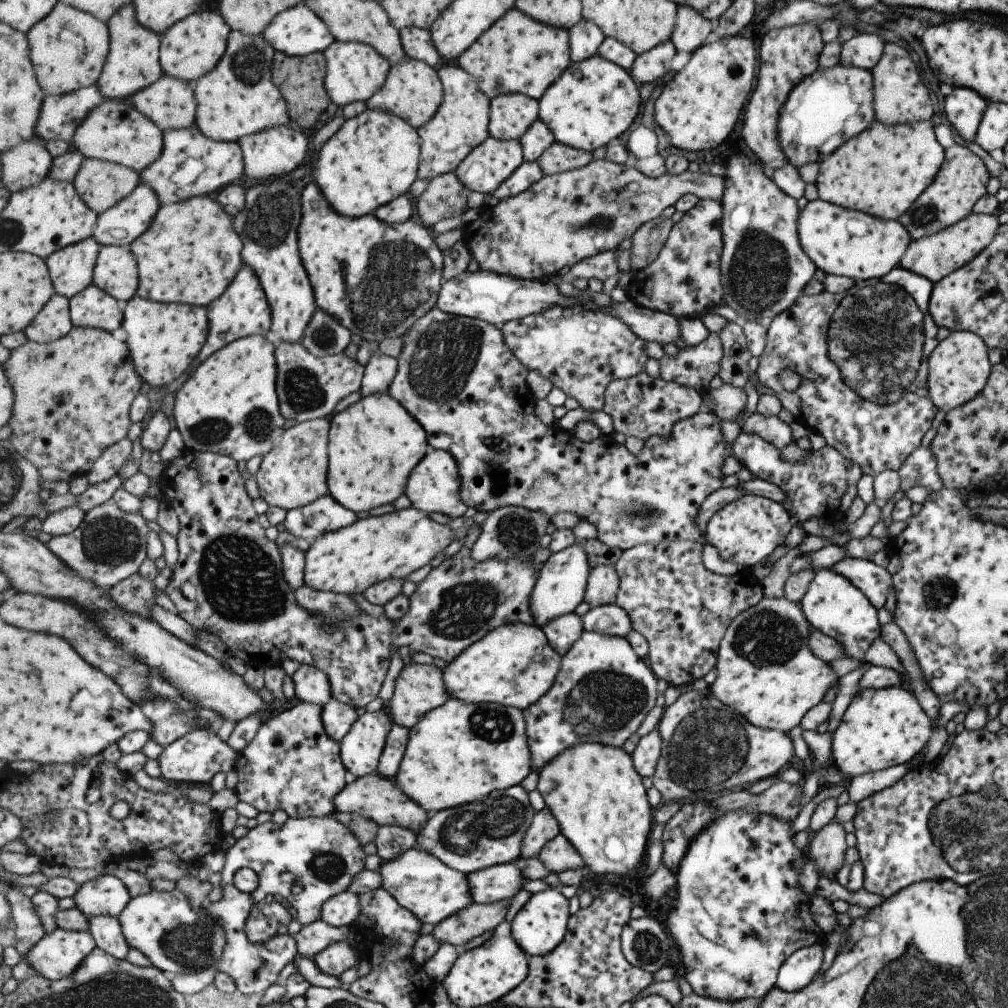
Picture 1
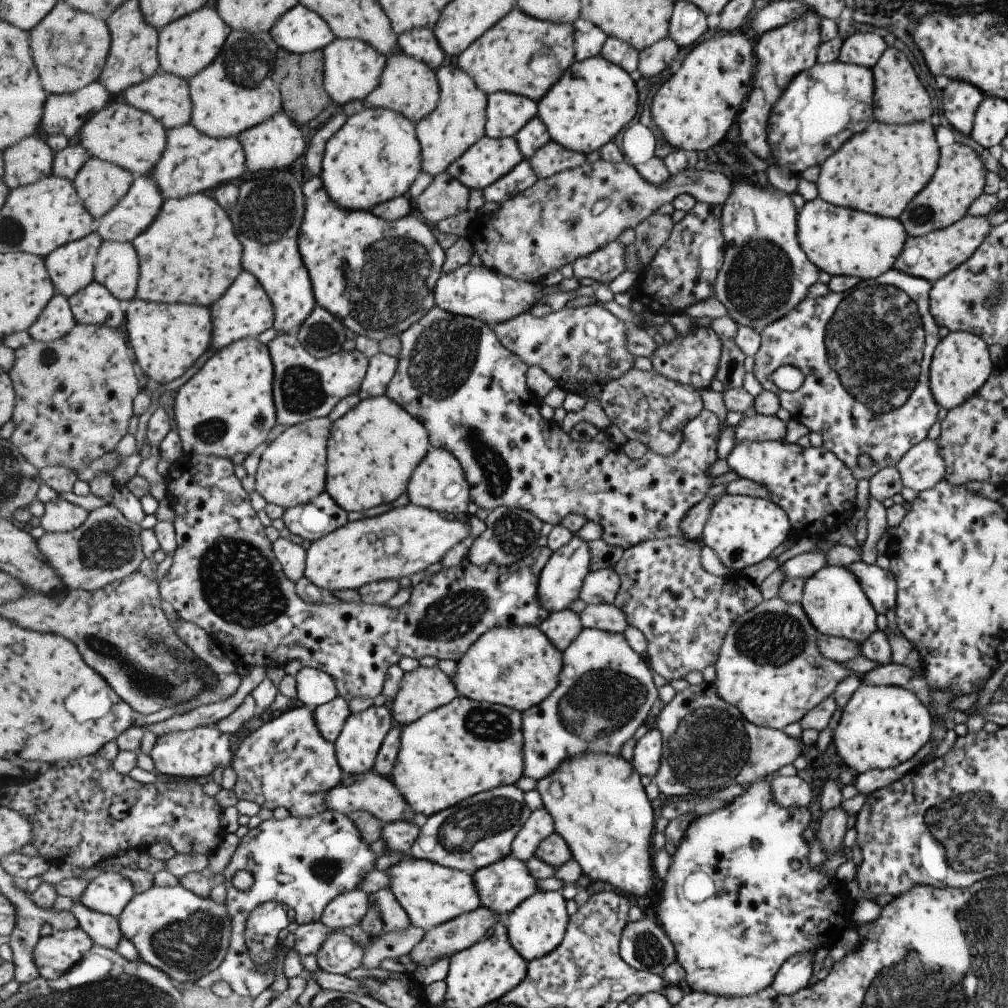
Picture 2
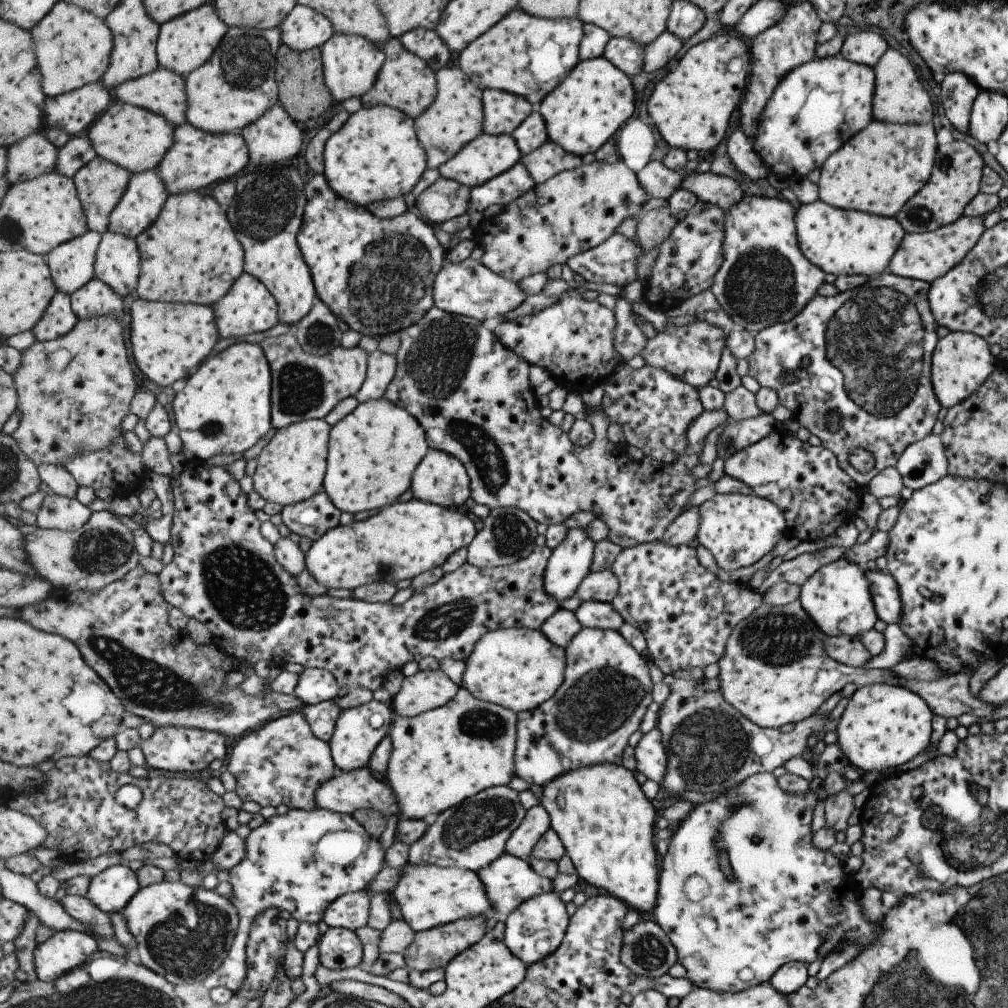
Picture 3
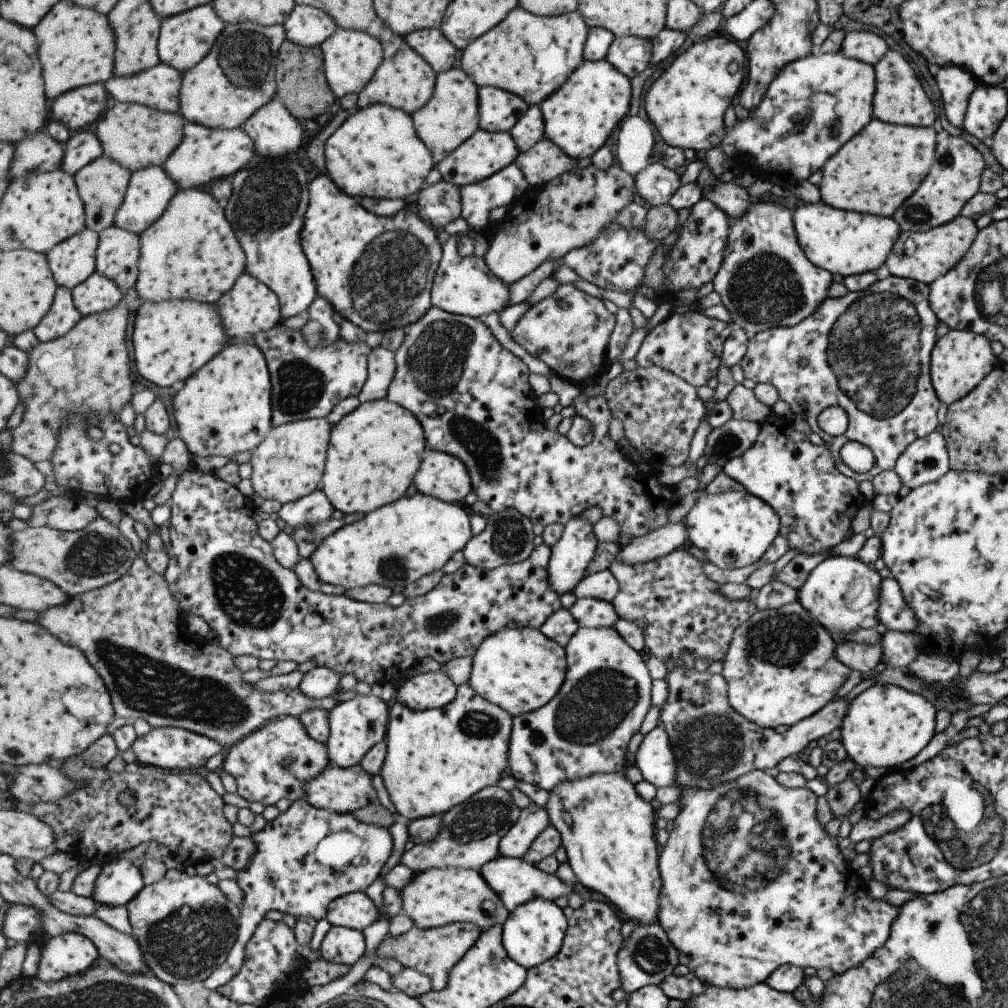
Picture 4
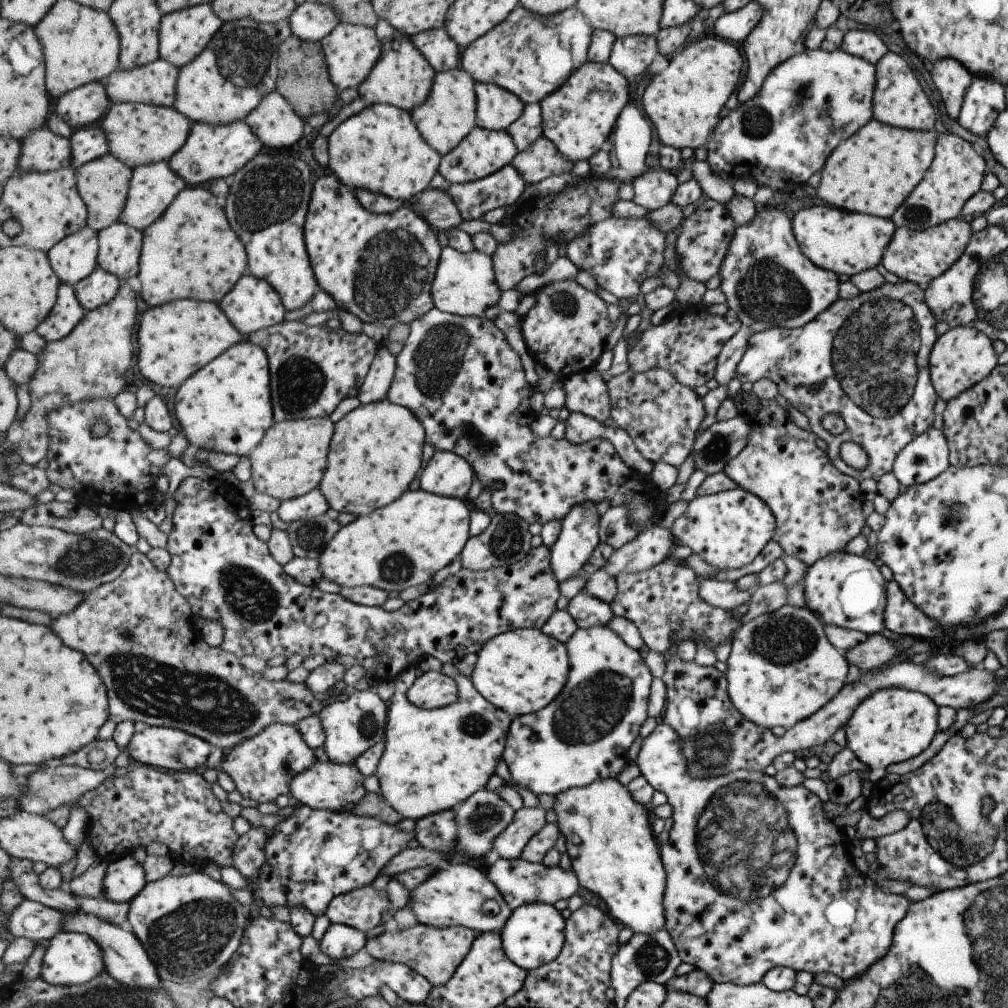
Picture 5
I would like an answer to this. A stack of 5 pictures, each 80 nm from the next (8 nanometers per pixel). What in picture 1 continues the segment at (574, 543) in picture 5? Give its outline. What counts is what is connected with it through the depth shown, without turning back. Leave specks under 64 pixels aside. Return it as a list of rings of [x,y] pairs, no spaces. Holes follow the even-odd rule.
[[[580,542],[562,552],[552,554],[544,570],[540,572],[540,581],[537,582],[531,598],[531,607],[538,626],[545,626],[577,610],[577,606],[585,601],[592,570],[589,556]]]

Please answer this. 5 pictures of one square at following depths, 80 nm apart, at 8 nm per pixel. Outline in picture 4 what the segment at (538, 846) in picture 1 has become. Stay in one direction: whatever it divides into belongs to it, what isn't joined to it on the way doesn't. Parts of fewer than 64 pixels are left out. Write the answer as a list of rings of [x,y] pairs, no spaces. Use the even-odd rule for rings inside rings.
[[[531,802],[527,808],[521,810],[517,824],[512,826],[503,838],[500,855],[524,858],[549,825],[551,825],[549,811]]]

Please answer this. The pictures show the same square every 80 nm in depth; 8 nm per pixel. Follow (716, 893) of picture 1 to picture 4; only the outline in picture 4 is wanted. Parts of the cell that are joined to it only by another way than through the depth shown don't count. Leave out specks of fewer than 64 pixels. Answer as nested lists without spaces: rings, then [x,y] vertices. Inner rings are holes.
[[[660,725],[660,726],[659,726],[659,727],[658,727],[658,728],[655,728],[655,730],[652,730],[652,731],[651,731],[651,732],[650,732],[650,733],[649,733],[649,734],[647,734],[647,736],[644,736],[644,739],[643,739],[643,742],[642,742],[642,743],[641,743],[641,744],[640,744],[640,746],[639,746],[639,748],[638,748],[638,751],[637,751],[637,752],[636,752],[636,754],[635,754],[635,765],[636,765],[636,766],[637,766],[637,767],[638,767],[638,768],[639,768],[639,769],[640,769],[640,772],[641,772],[641,773],[642,773],[642,776],[643,776],[643,778],[645,778],[645,779],[647,779],[647,780],[648,780],[648,781],[649,781],[649,782],[651,782],[651,784],[654,784],[654,785],[655,785],[655,787],[656,787],[656,788],[657,788],[657,789],[659,789],[659,788],[663,788],[663,787],[667,787],[667,786],[668,786],[668,787],[671,787],[671,786],[674,786],[674,787],[676,787],[676,788],[677,788],[677,789],[678,789],[678,790],[679,790],[679,792],[681,792],[681,794],[680,794],[680,797],[679,797],[679,803],[678,803],[678,805],[679,805],[679,806],[680,806],[680,811],[679,811],[679,814],[678,814],[678,815],[677,815],[677,816],[676,816],[676,817],[675,817],[675,818],[674,818],[674,821],[675,821],[675,828],[673,828],[673,831],[672,831],[672,832],[671,832],[671,833],[670,833],[670,836],[669,836],[669,839],[668,839],[668,840],[667,840],[667,844],[665,844],[665,847],[663,847],[663,848],[661,848],[661,850],[660,850],[660,862],[661,862],[661,873],[662,873],[662,875],[663,875],[663,876],[664,876],[664,888],[663,888],[663,889],[662,889],[662,890],[661,890],[661,902],[660,902],[660,906],[661,906],[661,908],[660,908],[660,917],[659,917],[659,924],[660,924],[660,926],[661,926],[661,927],[662,927],[662,928],[663,928],[663,929],[664,929],[664,930],[665,930],[665,931],[666,931],[666,932],[667,932],[667,935],[668,935],[668,936],[669,936],[669,939],[670,939],[670,940],[671,940],[671,943],[672,943],[672,944],[673,944],[673,945],[674,945],[674,946],[675,946],[675,948],[677,948],[677,951],[678,951],[678,952],[679,952],[679,955],[680,955],[680,964],[682,964],[682,965],[685,965],[685,966],[686,966],[686,967],[688,967],[688,969],[689,969],[689,972],[693,972],[693,974],[695,974],[695,975],[696,975],[696,976],[697,976],[697,978],[699,978],[699,979],[700,979],[700,980],[701,980],[701,982],[703,982],[703,983],[704,983],[704,985],[706,985],[706,986],[715,986],[715,987],[716,987],[716,988],[735,988],[735,990],[738,990],[738,989],[741,989],[741,988],[750,988],[750,987],[751,987],[751,986],[754,986],[754,985],[757,985],[757,984],[758,984],[758,983],[761,983],[761,982],[764,982],[764,981],[765,981],[765,978],[767,978],[767,976],[769,976],[769,974],[771,974],[771,972],[773,972],[773,970],[775,970],[775,968],[778,968],[778,967],[779,967],[779,966],[783,966],[783,965],[787,965],[787,966],[797,966],[797,968],[801,968],[801,969],[805,969],[805,968],[813,968],[813,969],[814,969],[814,970],[817,970],[817,969],[821,969],[821,968],[825,968],[825,969],[827,969],[827,968],[828,968],[828,969],[829,969],[829,970],[831,970],[831,971],[832,971],[832,972],[833,972],[833,974],[834,974],[834,975],[841,975],[841,972],[845,972],[845,970],[849,970],[849,968],[855,968],[855,966],[861,966],[861,964],[863,964],[863,962],[865,962],[865,958],[871,958],[871,957],[872,957],[872,956],[873,956],[873,954],[875,954],[875,953],[876,953],[876,952],[877,952],[877,950],[879,950],[879,949],[880,949],[880,948],[881,948],[881,946],[885,946],[885,942],[887,942],[887,938],[889,938],[889,926],[891,926],[891,922],[893,922],[893,920],[895,920],[895,918],[897,918],[897,910],[899,910],[899,908],[898,908],[898,907],[897,907],[897,906],[891,906],[891,904],[889,904],[889,902],[885,902],[885,898],[881,898],[881,899],[874,899],[874,898],[871,898],[871,897],[870,897],[870,896],[869,896],[869,895],[868,895],[868,892],[867,892],[867,888],[866,888],[866,885],[867,885],[867,884],[866,884],[866,882],[863,882],[863,880],[861,880],[861,878],[860,878],[860,876],[858,876],[858,875],[857,875],[857,872],[856,872],[856,871],[855,871],[855,870],[853,870],[853,868],[851,868],[851,866],[849,866],[849,864],[848,864],[848,862],[847,862],[847,861],[845,861],[845,860],[844,860],[844,859],[843,859],[843,856],[842,856],[842,855],[841,855],[841,853],[840,853],[840,850],[839,850],[839,848],[838,848],[838,846],[837,846],[837,837],[834,837],[834,838],[830,838],[830,837],[829,837],[829,836],[828,836],[828,834],[827,834],[827,833],[826,833],[826,832],[825,832],[825,831],[824,831],[824,828],[823,828],[823,825],[821,825],[821,824],[819,824],[819,823],[818,823],[818,821],[817,821],[817,819],[816,819],[816,803],[817,803],[817,800],[816,800],[816,796],[815,796],[815,794],[813,794],[813,792],[811,792],[811,790],[808,790],[808,789],[807,789],[807,788],[806,788],[806,787],[800,787],[800,788],[793,788],[793,789],[787,789],[787,788],[784,788],[784,787],[783,787],[783,786],[780,786],[780,785],[779,785],[779,784],[778,784],[778,783],[777,783],[777,782],[776,782],[776,780],[775,780],[775,779],[774,779],[774,778],[772,778],[772,777],[771,777],[771,776],[769,776],[769,774],[765,774],[765,772],[763,772],[763,771],[759,771],[759,770],[751,770],[751,772],[745,772],[745,774],[741,774],[741,777],[738,777],[738,778],[735,778],[735,780],[733,780],[733,781],[730,781],[730,782],[725,782],[725,784],[719,784],[719,786],[713,786],[713,788],[709,788],[709,790],[701,790],[701,788],[695,788],[695,786],[693,786],[693,788],[689,788],[689,786],[681,786],[681,784],[679,784],[679,782],[677,782],[677,768],[679,768],[679,762],[677,762],[677,756],[675,756],[675,752],[673,752],[673,744],[671,744],[671,738],[669,738],[669,736],[670,736],[670,735],[669,735],[669,734],[667,734],[667,730],[665,730],[665,728],[664,728],[664,727],[663,727],[663,726],[662,726],[662,725]],[[724,849],[726,849],[726,850],[728,850],[728,851],[727,851],[727,852],[726,852],[726,853],[724,853],[724,851],[722,851],[722,852],[721,852],[721,850],[724,850]],[[733,866],[737,866],[737,870],[731,870],[731,868],[733,868]],[[771,868],[773,868],[773,870],[771,870]],[[767,870],[769,870],[769,872],[767,872]],[[733,872],[735,872],[735,874],[733,874]],[[755,872],[757,872],[757,874],[759,874],[759,878],[751,878],[751,880],[747,880],[747,878],[737,878],[737,876],[739,876],[739,874],[743,874],[743,876],[747,876],[747,874],[755,874]],[[763,872],[767,872],[767,874],[765,874],[765,878],[767,878],[767,880],[769,880],[769,884],[767,884],[767,886],[761,886],[761,884],[763,884]],[[731,874],[733,874],[733,876],[735,876],[735,878],[733,878],[733,876],[731,876]],[[723,886],[725,886],[725,888],[723,888]],[[757,886],[759,886],[759,890],[755,890],[755,892],[747,892],[747,894],[745,894],[745,900],[743,900],[743,896],[741,896],[741,894],[737,894],[737,892],[741,892],[741,890],[753,890],[753,888],[757,888]],[[731,890],[733,890],[733,892],[731,892]]]

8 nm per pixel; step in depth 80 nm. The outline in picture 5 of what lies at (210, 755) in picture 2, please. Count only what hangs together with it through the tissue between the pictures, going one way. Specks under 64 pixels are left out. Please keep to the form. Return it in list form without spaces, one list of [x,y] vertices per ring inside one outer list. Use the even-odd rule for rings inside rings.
[[[148,727],[135,734],[126,749],[131,760],[136,764],[150,765],[163,771],[179,772],[193,771],[206,764],[211,750],[213,750],[213,746],[207,740],[170,727]]]

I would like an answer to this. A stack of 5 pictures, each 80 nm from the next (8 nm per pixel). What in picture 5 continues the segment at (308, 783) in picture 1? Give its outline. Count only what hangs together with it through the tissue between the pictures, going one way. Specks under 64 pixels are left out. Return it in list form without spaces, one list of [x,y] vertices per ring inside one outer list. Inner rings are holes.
[[[273,724],[267,726],[261,734],[257,734],[257,737],[249,738],[249,741],[225,753],[218,769],[231,777],[236,790],[244,799],[275,803],[283,794],[292,801],[291,782],[295,780],[295,776],[313,768],[317,762],[315,750],[305,742],[297,726]]]

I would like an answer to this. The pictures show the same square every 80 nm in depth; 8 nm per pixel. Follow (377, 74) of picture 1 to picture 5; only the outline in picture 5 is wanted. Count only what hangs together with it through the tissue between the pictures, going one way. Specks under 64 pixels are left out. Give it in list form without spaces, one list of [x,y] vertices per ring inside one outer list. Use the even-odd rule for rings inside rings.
[[[341,22],[332,34],[323,38],[321,45],[326,55],[331,79],[337,84],[339,92],[343,92],[347,88],[358,90],[369,74],[372,74],[382,50],[382,44],[375,29],[371,26],[346,24],[345,22]]]

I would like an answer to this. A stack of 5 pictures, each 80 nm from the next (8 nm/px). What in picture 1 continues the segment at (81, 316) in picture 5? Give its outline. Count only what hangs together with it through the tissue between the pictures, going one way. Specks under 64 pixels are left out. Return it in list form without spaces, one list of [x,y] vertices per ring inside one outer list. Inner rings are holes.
[[[56,295],[24,330],[29,341],[50,343],[67,336],[75,327],[72,323],[70,298]]]

